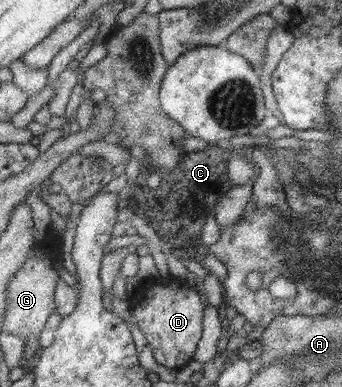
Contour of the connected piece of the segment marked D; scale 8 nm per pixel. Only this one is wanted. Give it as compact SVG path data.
M174 280L172 284L154 284L150 290L140 290L140 300L138 294L134 296L134 303L130 305L132 320L146 340L150 349L148 355L159 366L177 370L192 361L196 342L202 334L202 303L198 297L191 285L182 284L179 280Z

